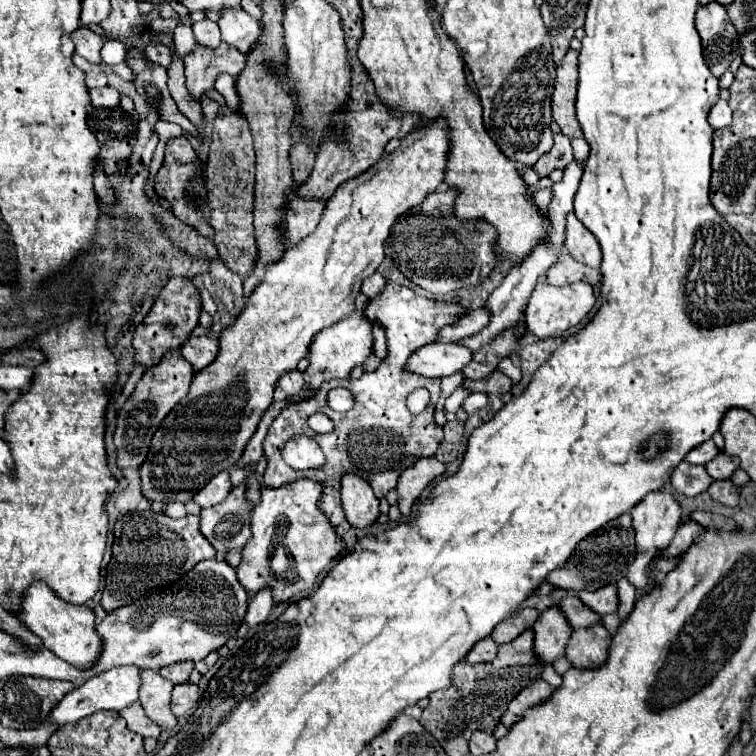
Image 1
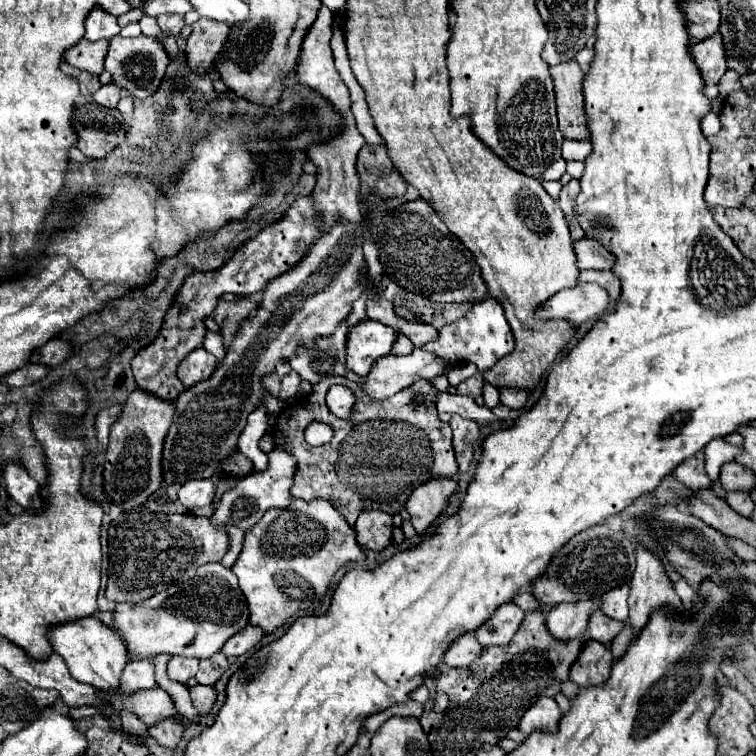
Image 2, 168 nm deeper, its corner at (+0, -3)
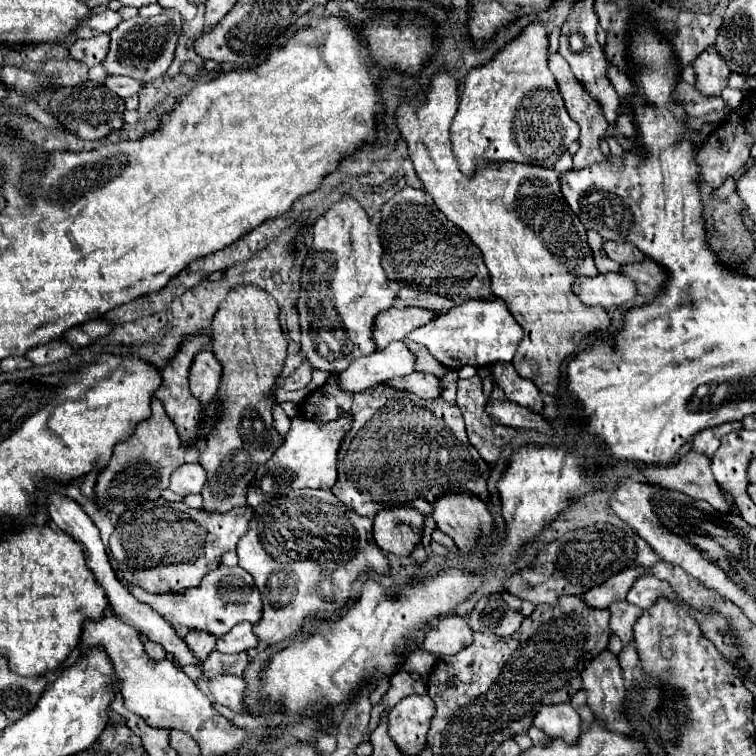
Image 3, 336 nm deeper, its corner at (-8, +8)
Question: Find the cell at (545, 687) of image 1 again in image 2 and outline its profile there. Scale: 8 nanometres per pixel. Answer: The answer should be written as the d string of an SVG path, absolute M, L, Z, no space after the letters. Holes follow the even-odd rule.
M540 699L526 711L520 721L520 731L528 737L534 731L556 731L562 713L554 699Z

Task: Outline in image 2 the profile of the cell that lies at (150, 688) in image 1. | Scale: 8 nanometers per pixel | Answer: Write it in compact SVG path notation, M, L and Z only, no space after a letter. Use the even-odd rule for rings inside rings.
M164 719L164 723L160 723L156 727L150 727L148 733L156 743L160 743L168 749L176 749L176 745L182 739L184 725L180 721L174 721L174 719Z

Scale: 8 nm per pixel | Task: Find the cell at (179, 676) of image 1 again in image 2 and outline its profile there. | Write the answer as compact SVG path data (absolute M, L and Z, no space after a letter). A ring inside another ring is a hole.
M172 657L168 661L168 677L172 681L178 681L178 683L186 683L188 679L192 679L198 671L198 659L190 659L190 657Z

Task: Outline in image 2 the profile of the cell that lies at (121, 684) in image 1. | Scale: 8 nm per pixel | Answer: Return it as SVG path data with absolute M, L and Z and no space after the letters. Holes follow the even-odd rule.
M150 659L130 661L122 673L122 691L132 693L140 689L154 687L154 663Z

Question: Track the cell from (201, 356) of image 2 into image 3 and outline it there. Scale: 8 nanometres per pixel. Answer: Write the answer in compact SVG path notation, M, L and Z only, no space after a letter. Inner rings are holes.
M202 350L194 356L190 368L190 392L202 402L210 404L220 386L222 368L212 350Z

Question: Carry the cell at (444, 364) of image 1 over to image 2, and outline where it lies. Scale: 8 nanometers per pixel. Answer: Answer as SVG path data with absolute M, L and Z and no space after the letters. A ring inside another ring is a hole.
M414 347L408 355L388 353L376 359L360 387L372 399L388 399L418 379L432 379L448 373L450 369L452 367L448 367L448 363L440 365L436 355L428 355L428 351Z

